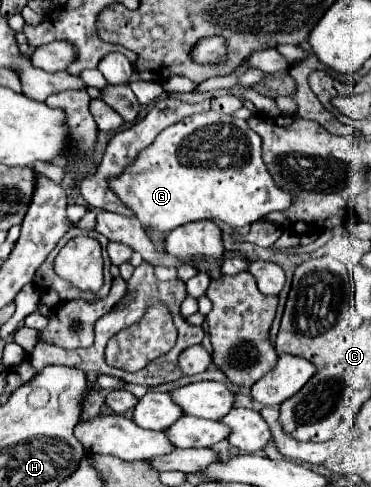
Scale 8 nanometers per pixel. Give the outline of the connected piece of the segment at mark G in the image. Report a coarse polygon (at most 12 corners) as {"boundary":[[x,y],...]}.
{"boundary":[[244,119],[164,129],[110,189],[150,231],[292,205]]}

